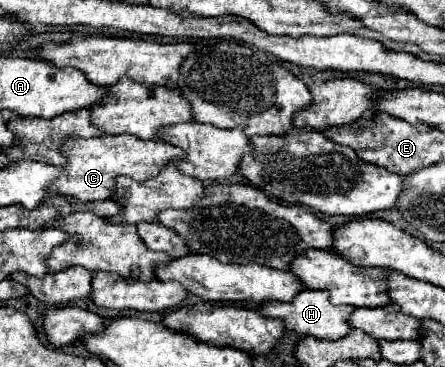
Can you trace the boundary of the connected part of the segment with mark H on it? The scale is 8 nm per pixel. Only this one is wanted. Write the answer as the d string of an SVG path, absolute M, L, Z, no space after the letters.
M304 289L290 303L268 301L262 305L262 315L280 317L290 331L296 331L300 335L310 335L316 339L328 339L328 341L342 339L352 331L352 325L348 323L352 313L354 313L354 307L350 307L350 305L340 305L340 307L332 305L326 291L310 291L310 289Z

